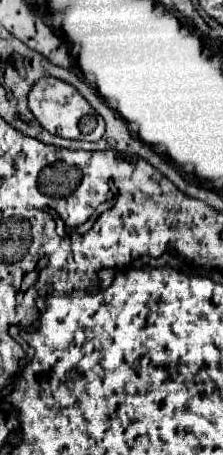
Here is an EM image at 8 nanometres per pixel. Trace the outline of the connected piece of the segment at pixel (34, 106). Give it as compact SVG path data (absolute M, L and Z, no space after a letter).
M44 76L32 86L28 94L28 108L34 114L34 118L42 124L42 128L50 134L90 142L98 142L104 136L102 116L80 96L78 90L74 90L72 84L66 84L64 80L58 80L54 76Z

